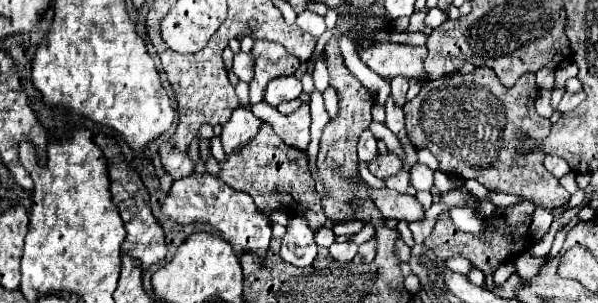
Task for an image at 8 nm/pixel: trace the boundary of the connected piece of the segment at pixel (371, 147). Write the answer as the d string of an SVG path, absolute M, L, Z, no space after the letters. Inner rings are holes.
M365 129L361 133L361 139L359 139L359 145L357 145L357 155L359 155L359 161L363 163L371 163L379 157L379 151L377 151L377 139L371 135L369 129Z

